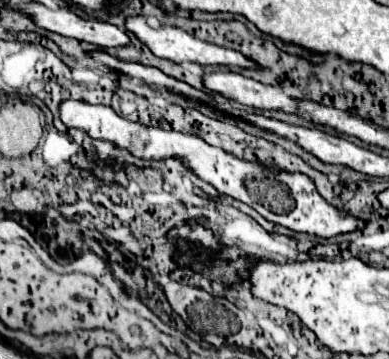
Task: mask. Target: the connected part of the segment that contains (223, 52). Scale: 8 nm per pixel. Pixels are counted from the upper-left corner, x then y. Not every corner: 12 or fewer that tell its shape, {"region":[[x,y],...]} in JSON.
{"region":[[129,17],[157,57],[173,63],[259,69],[243,53],[201,41],[179,27],[151,29]]}

